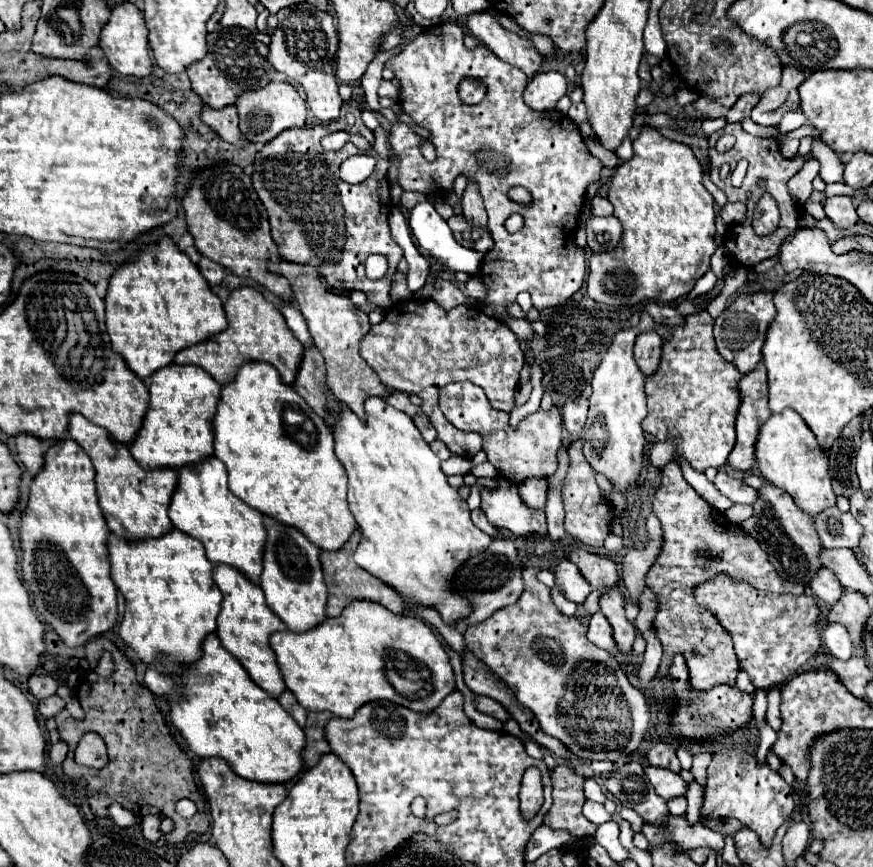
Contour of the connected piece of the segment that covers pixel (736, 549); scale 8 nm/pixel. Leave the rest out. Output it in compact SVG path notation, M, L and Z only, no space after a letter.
M671 460L661 470L663 482L653 500L653 514L661 522L663 548L655 564L647 572L647 586L657 594L657 612L653 620L653 630L663 646L663 660L659 672L653 680L655 702L661 710L671 710L671 696L667 694L669 666L675 654L683 654L689 668L689 686L695 690L711 690L719 684L735 686L739 672L739 662L733 652L733 642L729 632L711 616L709 610L697 606L693 600L693 586L713 578L717 572L727 572L737 580L745 580L757 590L765 592L791 592L803 594L803 584L787 582L779 578L773 570L767 554L761 550L759 542L745 534L737 524L731 524L727 516L709 506L693 486L683 478L681 466Z

